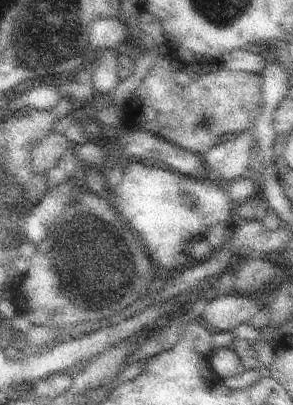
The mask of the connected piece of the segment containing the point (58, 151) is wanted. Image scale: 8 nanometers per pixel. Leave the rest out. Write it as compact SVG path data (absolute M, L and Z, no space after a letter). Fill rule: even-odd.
M55 130L47 134L31 152L31 170L39 176L49 174L53 168L59 166L59 160L65 156L65 152L71 148L71 142L67 136L57 134Z

